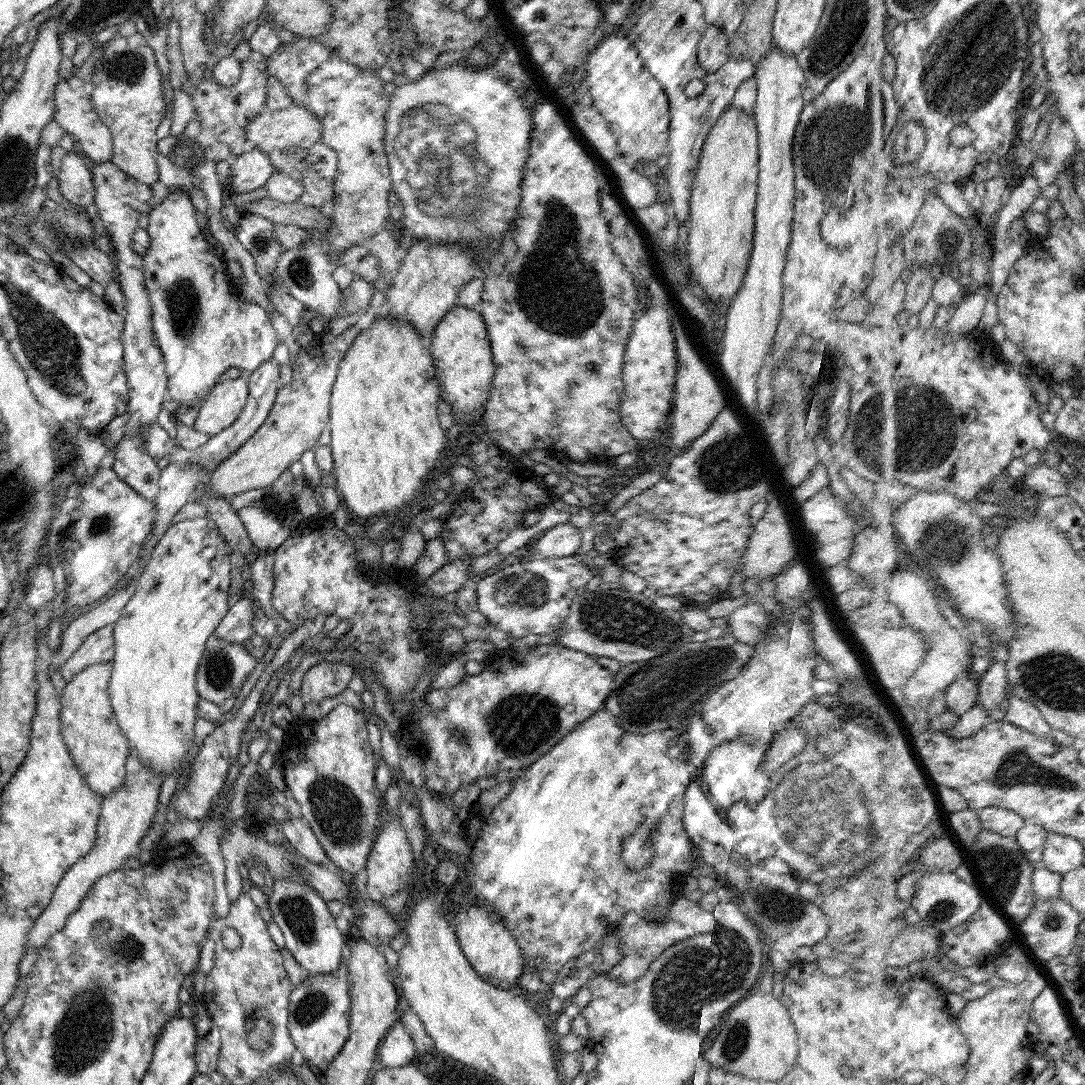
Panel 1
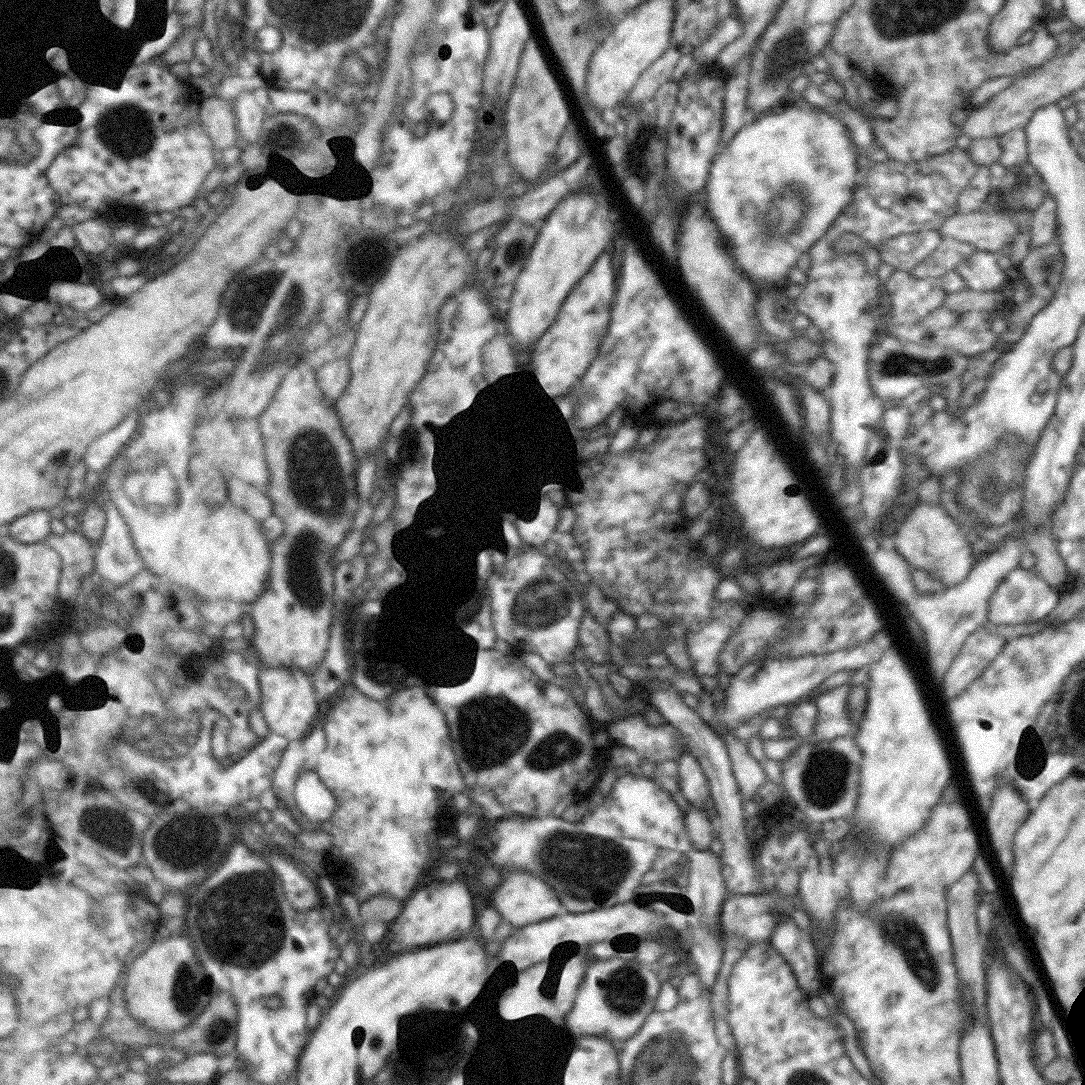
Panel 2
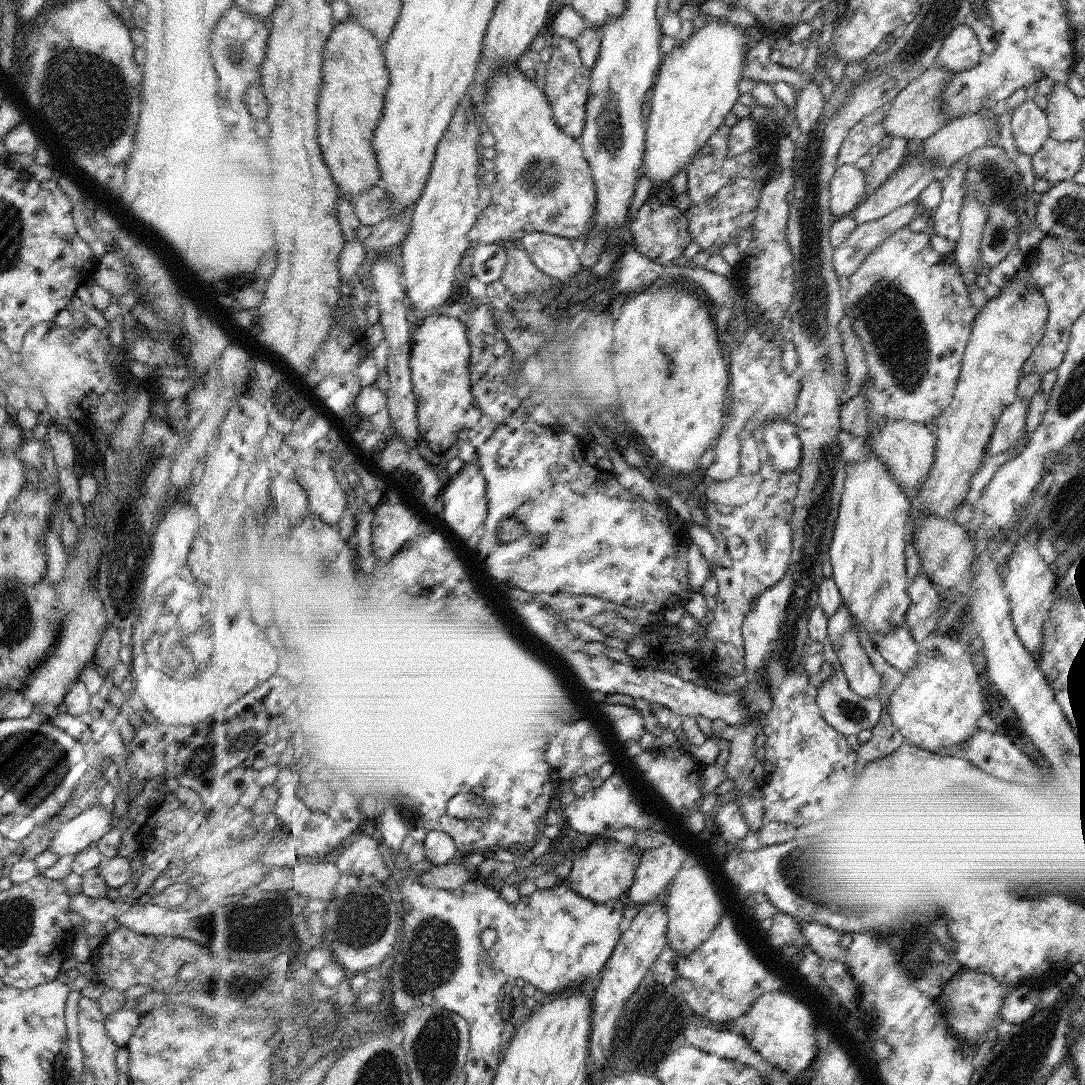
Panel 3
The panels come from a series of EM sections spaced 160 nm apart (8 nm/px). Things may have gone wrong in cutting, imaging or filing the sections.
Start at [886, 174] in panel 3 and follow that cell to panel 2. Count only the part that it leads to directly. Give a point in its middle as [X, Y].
[1042, 222]

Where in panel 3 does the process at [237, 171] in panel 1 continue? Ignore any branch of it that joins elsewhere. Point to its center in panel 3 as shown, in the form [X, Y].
[847, 189]

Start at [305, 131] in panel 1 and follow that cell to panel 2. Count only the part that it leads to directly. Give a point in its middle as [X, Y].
[990, 232]

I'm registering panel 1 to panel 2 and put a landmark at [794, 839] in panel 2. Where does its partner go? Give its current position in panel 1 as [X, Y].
[221, 727]

